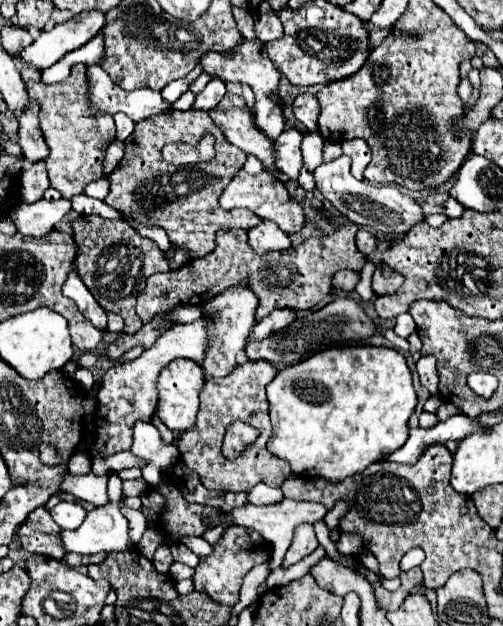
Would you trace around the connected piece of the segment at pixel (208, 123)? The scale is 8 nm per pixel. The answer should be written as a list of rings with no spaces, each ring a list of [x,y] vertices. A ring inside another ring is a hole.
[[[192,108],[188,112],[174,110],[170,116],[152,116],[138,122],[134,134],[124,142],[124,158],[108,176],[110,192],[104,202],[118,210],[122,218],[132,218],[142,226],[164,228],[172,244],[188,250],[190,258],[200,258],[214,250],[218,230],[248,230],[260,222],[252,212],[218,208],[218,196],[222,194],[224,186],[240,172],[242,164],[244,152],[234,148],[222,136],[222,132],[214,128],[208,112]],[[206,132],[214,134],[216,156],[212,162],[200,162],[186,168],[164,162],[162,148],[166,144],[182,142],[184,138],[192,138],[192,134],[204,136]]]

